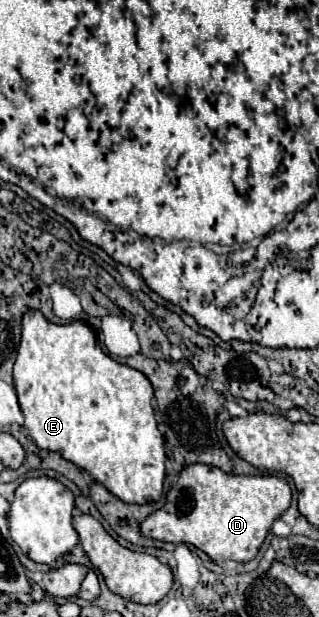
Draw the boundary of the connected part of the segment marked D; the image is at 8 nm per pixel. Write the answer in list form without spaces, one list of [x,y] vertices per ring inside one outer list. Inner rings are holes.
[[[186,465],[178,475],[178,481],[170,487],[166,503],[162,509],[154,511],[140,525],[142,535],[168,541],[168,543],[188,543],[202,549],[212,561],[250,561],[258,555],[270,527],[280,515],[290,507],[292,491],[282,477],[254,477],[254,475],[232,475],[210,465]]]

